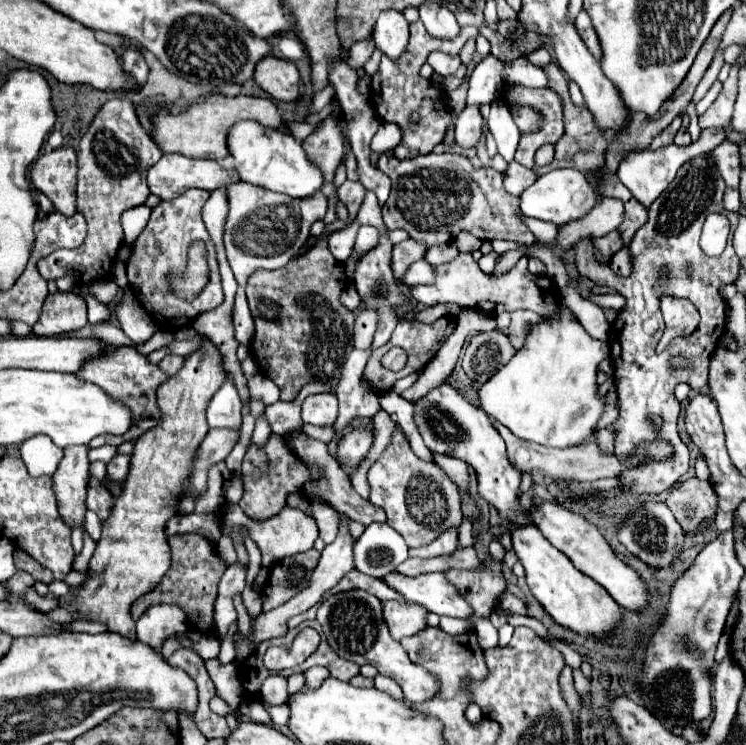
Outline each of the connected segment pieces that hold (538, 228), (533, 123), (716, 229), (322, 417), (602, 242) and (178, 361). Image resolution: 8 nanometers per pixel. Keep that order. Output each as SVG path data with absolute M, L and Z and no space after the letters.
M521 211L519 212L519 215L529 230L533 232L537 241L545 244L553 244L558 232L558 226L551 222L529 218L525 216Z
M515 106L511 110L511 116L519 128L521 134L531 134L543 128L543 118L539 112L535 112L531 106Z
M721 214L707 216L707 220L703 224L701 240L699 240L701 250L707 252L709 256L719 256L725 250L727 236L729 236L729 222L727 222L727 218L721 216Z
M313 394L303 400L301 418L305 424L313 426L329 426L337 420L337 396L329 394Z
M617 230L609 232L607 236L601 236L601 238L591 238L593 242L593 248L595 248L595 254L601 258L601 260L611 260L613 254L621 248L621 236Z
M169 354L169 356L165 356L165 358L159 362L159 366L161 366L161 370L165 370L167 374L177 374L177 372L181 370L183 362L185 362L185 356Z

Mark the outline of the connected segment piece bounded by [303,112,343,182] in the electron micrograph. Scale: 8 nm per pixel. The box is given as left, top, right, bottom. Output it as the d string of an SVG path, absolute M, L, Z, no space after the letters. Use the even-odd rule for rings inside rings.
M333 112L329 118L321 122L321 126L303 140L305 152L317 166L321 166L321 172L325 174L325 180L333 180L335 170L343 158L343 138L341 130L337 126L337 116L341 112Z

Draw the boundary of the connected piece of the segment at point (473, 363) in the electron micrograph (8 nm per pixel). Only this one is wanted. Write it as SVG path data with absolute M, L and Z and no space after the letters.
M499 330L475 334L463 356L463 370L471 380L485 384L501 366L505 366L505 362L515 356L515 352L517 350L511 346L509 338Z

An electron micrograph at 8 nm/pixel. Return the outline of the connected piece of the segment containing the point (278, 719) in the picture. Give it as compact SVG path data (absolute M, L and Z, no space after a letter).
M285 704L281 706L265 706L273 718L273 724L277 726L285 726L289 722L289 708L285 708Z

